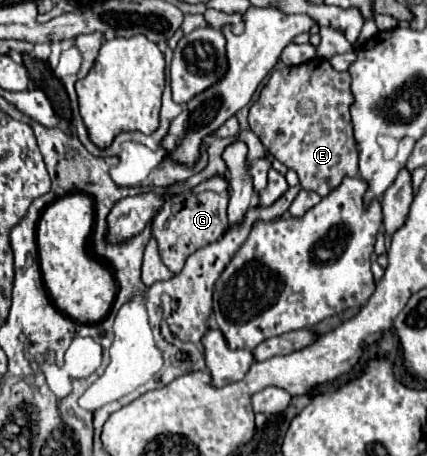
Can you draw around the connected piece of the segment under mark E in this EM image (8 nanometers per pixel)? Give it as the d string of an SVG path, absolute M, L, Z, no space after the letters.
M322 57L310 59L308 63L276 69L270 73L266 85L260 91L260 97L250 107L248 123L250 129L258 135L262 145L270 155L282 161L288 169L296 171L302 189L316 191L318 195L328 195L334 191L342 179L358 175L358 151L354 151L354 135L352 135L352 119L350 107L354 103L350 91L350 75L338 73L330 67L330 63Z

